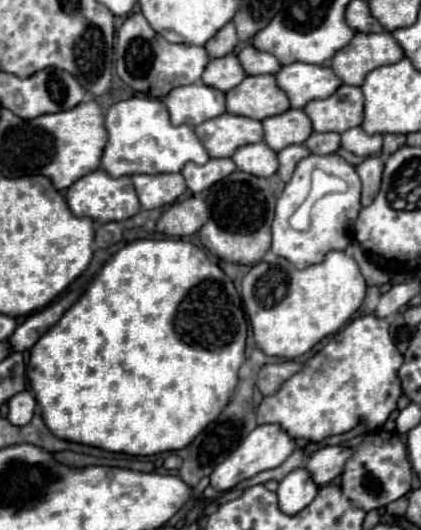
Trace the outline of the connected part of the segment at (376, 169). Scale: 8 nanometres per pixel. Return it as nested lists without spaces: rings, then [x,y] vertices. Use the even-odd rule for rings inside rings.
[[[370,156],[360,166],[356,166],[356,172],[362,180],[362,206],[364,208],[368,204],[372,204],[372,200],[376,198],[376,194],[380,190],[382,168],[384,168],[384,162],[380,156]]]

